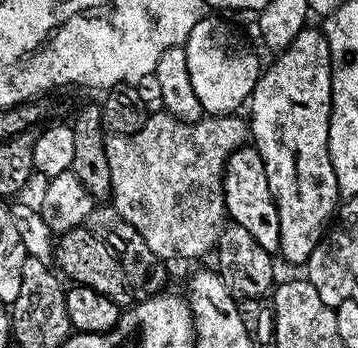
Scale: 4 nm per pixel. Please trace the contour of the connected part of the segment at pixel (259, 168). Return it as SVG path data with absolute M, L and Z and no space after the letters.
M255 147L238 148L227 160L223 171L223 201L227 207L227 216L237 226L245 226L261 250L278 253L281 226L277 218L277 206L269 190L269 178L265 178L265 162L261 162L261 154Z

